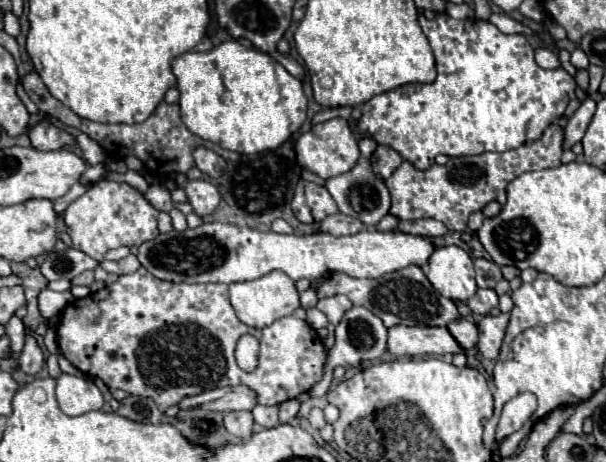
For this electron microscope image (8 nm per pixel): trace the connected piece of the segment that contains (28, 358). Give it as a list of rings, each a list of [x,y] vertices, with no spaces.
[[[30,328],[24,330],[24,338],[26,338],[26,346],[24,346],[24,350],[22,350],[20,358],[18,358],[20,370],[30,374],[30,376],[36,376],[44,366],[44,354],[42,354],[40,346],[36,344],[36,338],[34,338]]]

